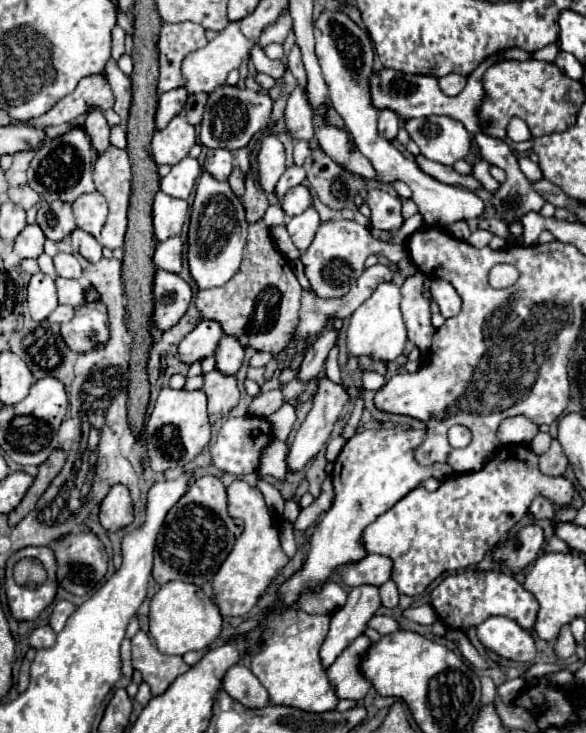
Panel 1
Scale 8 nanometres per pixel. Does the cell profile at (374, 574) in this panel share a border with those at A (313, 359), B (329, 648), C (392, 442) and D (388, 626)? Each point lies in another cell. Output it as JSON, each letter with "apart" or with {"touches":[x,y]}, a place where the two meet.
{"A":"apart","B":{"touches":[364,584]},"C":{"touches":[353,561]},"D":"apart"}

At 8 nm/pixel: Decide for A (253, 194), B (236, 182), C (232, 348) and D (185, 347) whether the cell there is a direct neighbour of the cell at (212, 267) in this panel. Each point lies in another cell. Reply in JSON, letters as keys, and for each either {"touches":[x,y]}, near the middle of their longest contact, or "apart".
{"A":{"touches":[244,211]},"B":{"touches":[231,190]},"C":"apart","D":"apart"}

